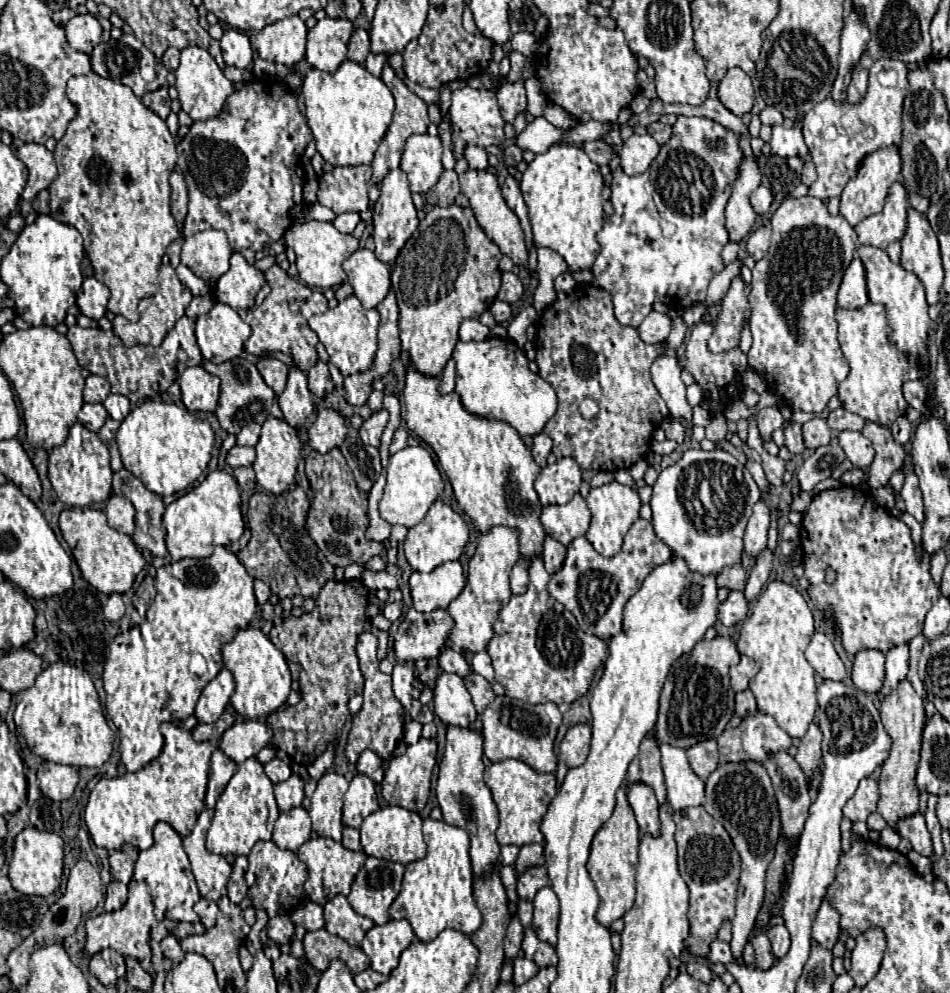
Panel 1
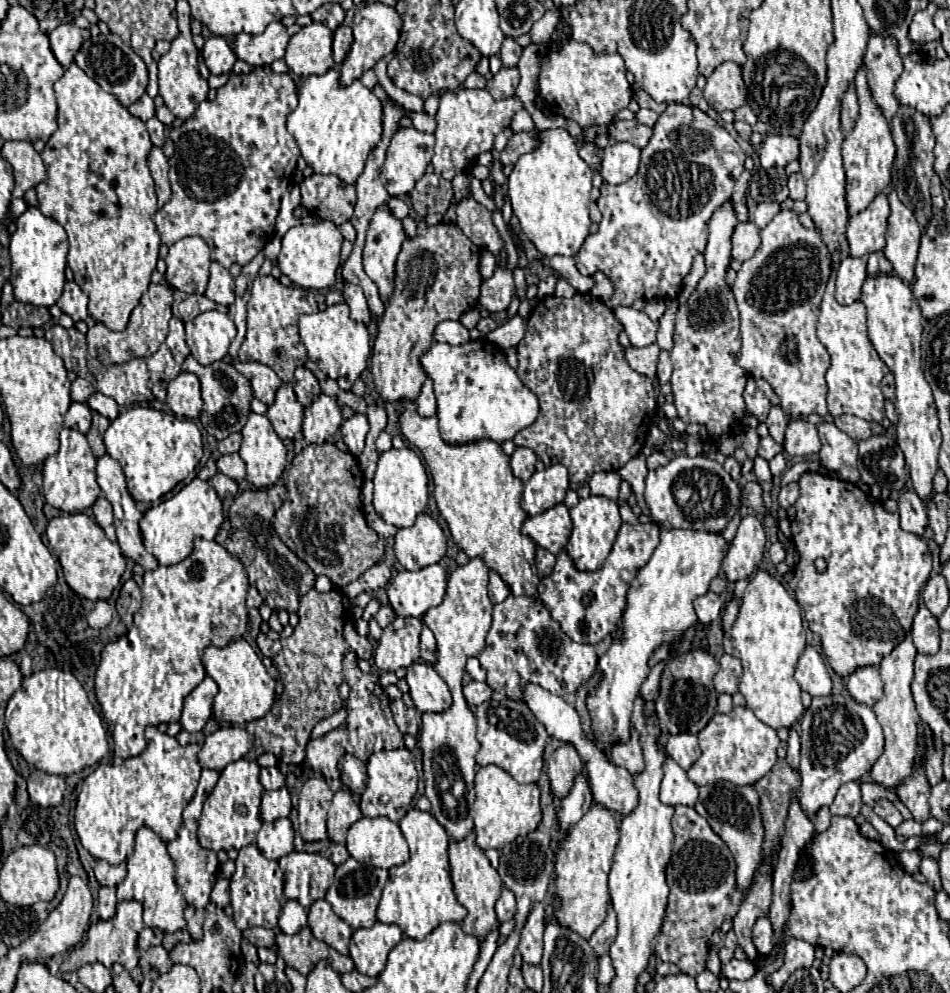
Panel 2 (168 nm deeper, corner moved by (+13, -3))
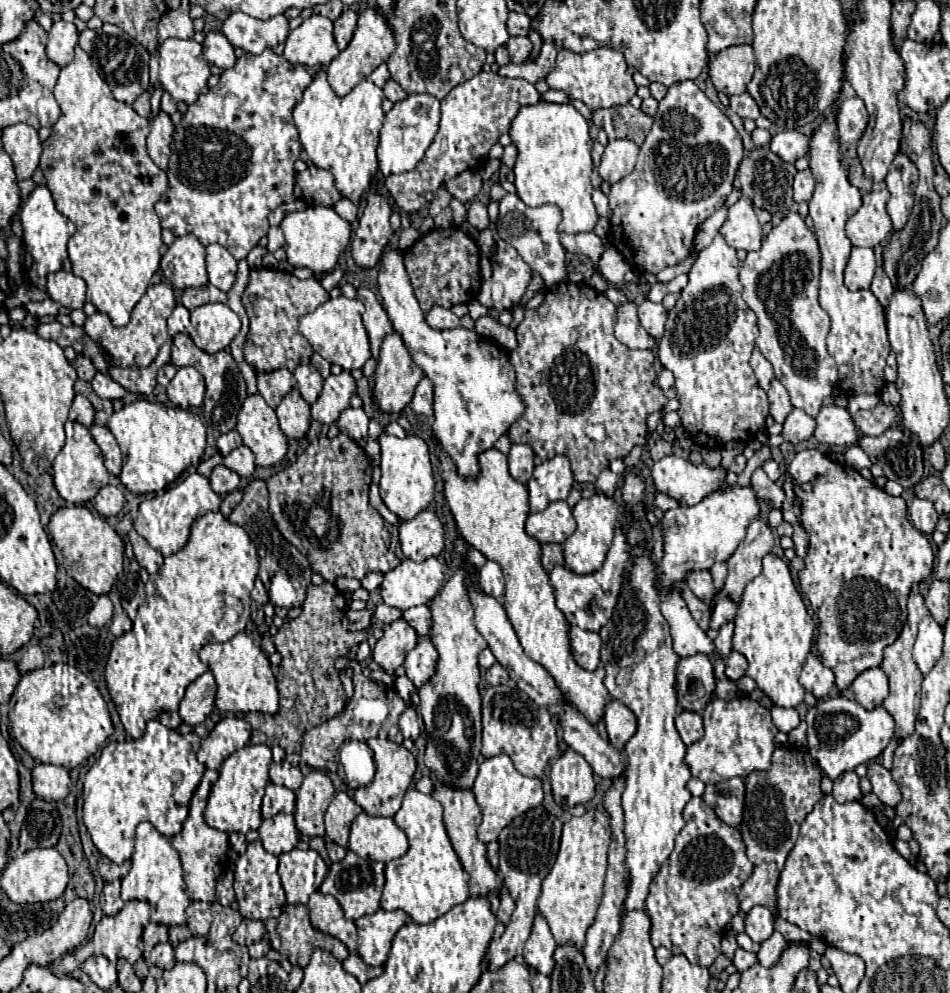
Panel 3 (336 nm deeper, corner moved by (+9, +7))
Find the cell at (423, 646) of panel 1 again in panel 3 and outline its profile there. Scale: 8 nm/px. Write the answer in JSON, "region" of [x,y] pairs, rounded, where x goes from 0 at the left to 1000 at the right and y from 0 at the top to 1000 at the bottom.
{"region":[[[419,623],[396,646],[392,662],[406,678],[415,678],[425,668],[427,658],[438,652],[438,646],[438,635],[425,623]]]}

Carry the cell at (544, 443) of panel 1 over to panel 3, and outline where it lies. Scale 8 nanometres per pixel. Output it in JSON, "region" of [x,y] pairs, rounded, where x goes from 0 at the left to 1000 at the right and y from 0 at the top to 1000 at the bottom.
{"region":[[[539,448],[535,454],[535,474],[537,478],[547,484],[556,486],[562,474],[562,454],[558,448]]]}

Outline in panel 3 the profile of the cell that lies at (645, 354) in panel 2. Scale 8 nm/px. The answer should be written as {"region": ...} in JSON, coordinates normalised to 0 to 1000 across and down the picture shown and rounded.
{"region":[[[659,303],[648,311],[648,341],[663,351],[688,351],[691,341],[678,333],[669,311],[667,303]]]}

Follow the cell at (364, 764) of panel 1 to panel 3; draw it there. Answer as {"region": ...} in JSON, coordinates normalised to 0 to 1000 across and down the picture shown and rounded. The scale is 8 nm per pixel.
{"region":[[[364,746],[358,750],[356,780],[368,795],[383,793],[392,787],[394,766],[392,756],[383,746]]]}

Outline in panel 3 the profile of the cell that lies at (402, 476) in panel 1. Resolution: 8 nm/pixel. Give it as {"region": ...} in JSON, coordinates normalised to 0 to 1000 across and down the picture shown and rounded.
{"region":[[[402,438],[400,440],[400,458],[402,458],[402,482],[400,482],[400,498],[406,511],[417,517],[423,525],[436,523],[442,515],[446,515],[457,501],[457,478],[453,466],[453,452],[444,440],[429,438],[425,442]]]}

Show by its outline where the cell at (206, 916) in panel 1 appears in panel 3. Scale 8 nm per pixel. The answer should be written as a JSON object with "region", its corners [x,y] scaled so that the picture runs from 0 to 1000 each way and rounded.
{"region":[[[202,907],[200,913],[196,915],[196,921],[198,921],[198,936],[202,938],[204,944],[213,944],[221,938],[221,932],[223,932],[221,909]]]}

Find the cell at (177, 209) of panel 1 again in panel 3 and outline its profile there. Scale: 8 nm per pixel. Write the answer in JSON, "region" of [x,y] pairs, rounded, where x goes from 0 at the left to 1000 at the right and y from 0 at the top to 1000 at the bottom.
{"region":[[[168,112],[166,118],[162,120],[162,124],[158,126],[158,136],[156,136],[156,156],[168,170],[177,168],[181,134],[183,134],[183,124],[181,124],[179,116]]]}

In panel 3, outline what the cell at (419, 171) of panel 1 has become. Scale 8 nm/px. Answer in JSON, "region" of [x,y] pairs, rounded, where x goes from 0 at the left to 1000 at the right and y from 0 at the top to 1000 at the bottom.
{"region":[[[432,94],[427,100],[417,102],[415,108],[406,114],[406,122],[400,132],[400,146],[396,150],[402,176],[406,178],[411,174],[434,172],[446,158],[453,144],[457,142],[461,122],[463,122],[463,102],[459,98]]]}

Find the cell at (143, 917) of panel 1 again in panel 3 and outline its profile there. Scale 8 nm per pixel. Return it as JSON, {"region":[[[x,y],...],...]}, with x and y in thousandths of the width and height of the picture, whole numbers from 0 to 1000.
{"region":[[[135,907],[124,921],[120,921],[120,923],[107,923],[107,927],[99,936],[97,946],[91,952],[84,952],[76,960],[72,960],[63,968],[61,980],[74,982],[78,976],[82,976],[97,962],[109,962],[116,970],[122,970],[126,964],[131,964],[137,970],[143,970],[149,964],[149,940],[152,934],[156,932],[156,921],[158,921],[158,911],[154,907]]]}

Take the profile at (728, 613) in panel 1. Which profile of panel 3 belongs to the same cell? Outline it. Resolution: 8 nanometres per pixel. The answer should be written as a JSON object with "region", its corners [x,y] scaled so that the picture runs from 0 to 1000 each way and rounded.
{"region":[[[743,573],[726,577],[726,581],[722,581],[722,589],[728,593],[728,597],[735,603],[739,603],[741,607],[749,607],[752,591],[749,591],[749,581],[747,581],[747,577]]]}

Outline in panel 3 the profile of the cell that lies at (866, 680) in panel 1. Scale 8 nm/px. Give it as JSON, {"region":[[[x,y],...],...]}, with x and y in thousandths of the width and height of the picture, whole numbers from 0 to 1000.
{"region":[[[926,672],[914,674],[901,682],[901,686],[897,688],[897,696],[901,706],[909,714],[920,714],[935,702],[935,682]]]}

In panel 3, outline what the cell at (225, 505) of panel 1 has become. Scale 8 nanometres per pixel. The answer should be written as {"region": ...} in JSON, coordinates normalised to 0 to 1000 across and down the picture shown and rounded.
{"region":[[[208,476],[198,478],[192,486],[175,492],[171,498],[162,498],[160,503],[152,503],[145,511],[145,519],[141,523],[141,533],[147,541],[156,545],[158,551],[162,551],[173,561],[185,557],[192,553],[200,539],[200,529],[217,519],[219,515],[232,513],[232,501],[221,492],[221,484]]]}

